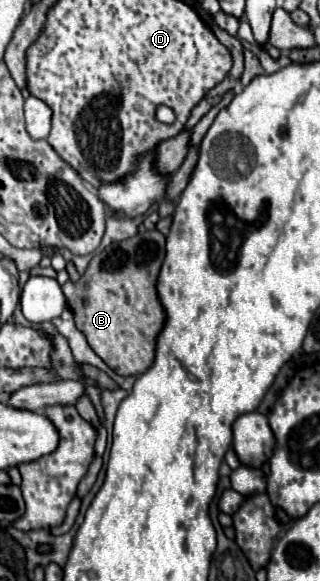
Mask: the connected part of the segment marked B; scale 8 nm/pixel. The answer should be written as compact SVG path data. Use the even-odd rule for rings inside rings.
M158 229L110 245L94 255L86 273L76 281L76 297L70 301L76 327L118 375L140 375L154 363L156 337L166 321L156 291L164 245L166 237Z

